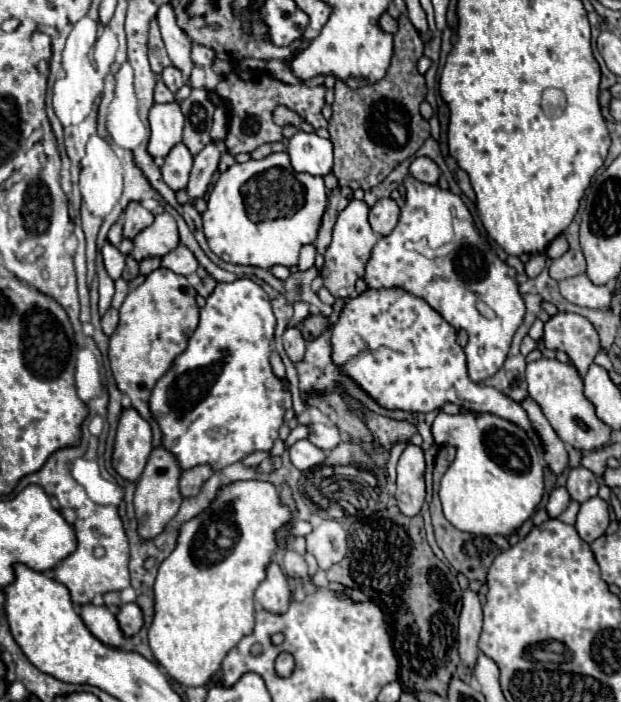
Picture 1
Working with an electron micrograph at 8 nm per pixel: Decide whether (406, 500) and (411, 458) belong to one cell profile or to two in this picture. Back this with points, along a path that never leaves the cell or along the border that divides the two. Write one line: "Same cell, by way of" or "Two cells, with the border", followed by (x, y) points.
Same cell, by way of (404, 478)

